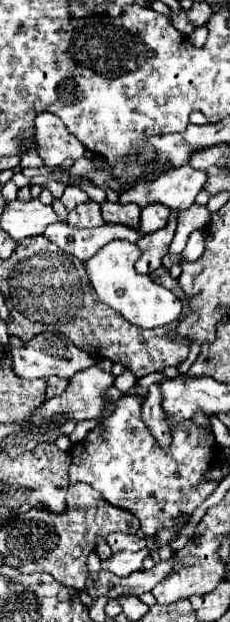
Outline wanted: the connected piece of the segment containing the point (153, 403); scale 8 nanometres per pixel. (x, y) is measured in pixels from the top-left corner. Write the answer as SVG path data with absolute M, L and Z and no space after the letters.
M157 384L149 386L149 396L143 402L141 416L143 416L143 422L147 424L149 432L157 440L157 446L167 452L171 446L171 428L167 426L165 414L161 410L161 392L157 390Z

